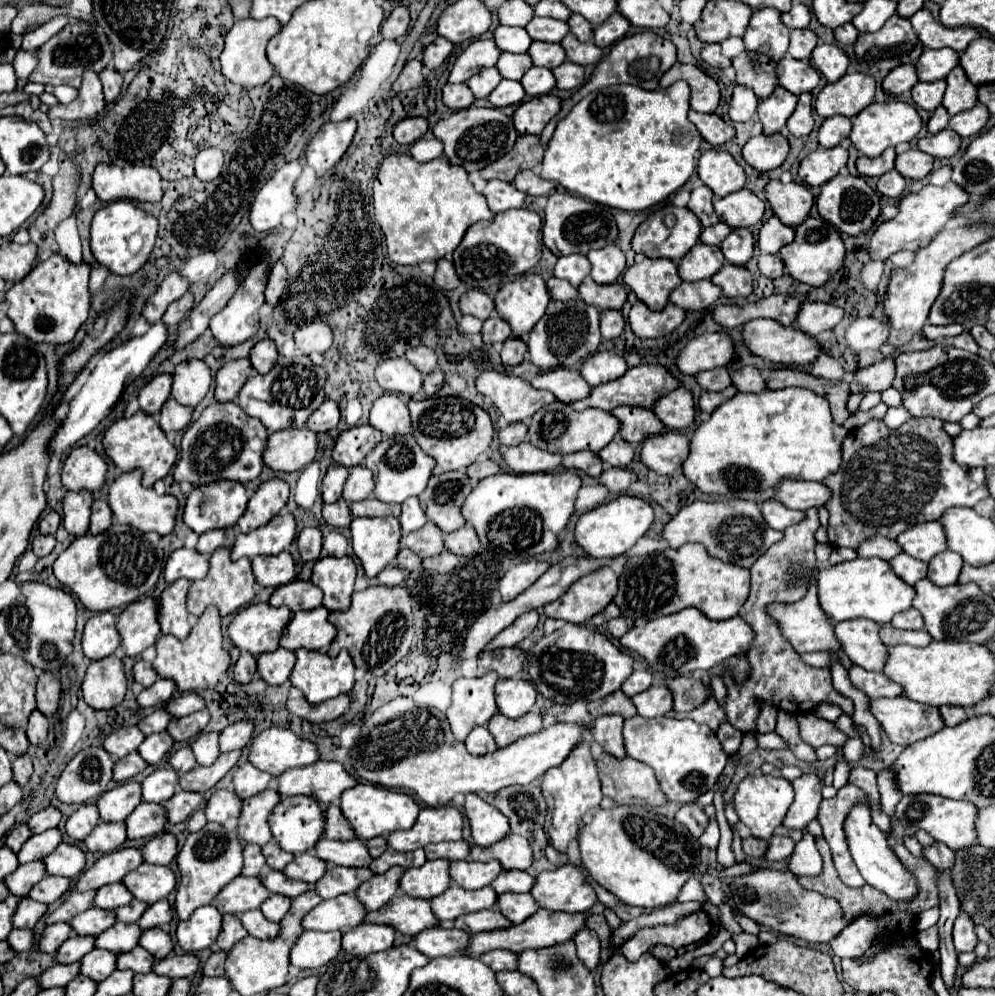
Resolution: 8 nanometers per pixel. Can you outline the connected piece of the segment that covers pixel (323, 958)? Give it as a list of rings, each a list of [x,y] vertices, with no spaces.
[[[306,930],[298,944],[290,952],[290,962],[300,968],[320,968],[334,960],[334,956],[342,950],[342,932],[314,932]]]

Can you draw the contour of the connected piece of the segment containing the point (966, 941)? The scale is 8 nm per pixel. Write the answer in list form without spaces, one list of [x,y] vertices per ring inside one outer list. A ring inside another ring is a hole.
[[[960,912],[954,922],[954,946],[958,952],[974,952],[978,944],[978,936],[974,932],[974,924],[966,912]]]

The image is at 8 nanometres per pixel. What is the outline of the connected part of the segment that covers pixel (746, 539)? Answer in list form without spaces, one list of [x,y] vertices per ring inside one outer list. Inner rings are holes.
[[[732,500],[732,502],[692,502],[684,506],[666,526],[664,526],[664,538],[670,542],[672,548],[680,548],[686,542],[702,542],[710,556],[720,558],[722,562],[730,562],[742,568],[750,568],[758,556],[770,548],[770,544],[776,544],[782,540],[782,532],[772,530],[756,502],[746,500]]]

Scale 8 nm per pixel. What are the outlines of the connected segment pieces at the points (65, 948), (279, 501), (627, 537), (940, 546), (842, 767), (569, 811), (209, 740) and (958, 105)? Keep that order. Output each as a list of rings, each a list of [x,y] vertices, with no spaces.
[[[70,936],[60,948],[58,948],[58,962],[72,964],[80,962],[82,956],[86,956],[90,950],[94,950],[94,936]]]
[[[280,478],[262,482],[260,488],[256,490],[256,494],[250,498],[244,516],[238,520],[240,530],[250,532],[250,530],[256,530],[258,526],[264,526],[266,522],[270,522],[286,504],[288,494],[290,494],[290,488]]]
[[[622,494],[580,516],[580,520],[576,522],[576,542],[592,558],[616,558],[628,552],[638,542],[638,538],[642,538],[648,532],[652,520],[654,510],[648,502],[636,496]]]
[[[924,522],[914,524],[914,528],[908,528],[902,532],[896,542],[900,548],[924,562],[930,562],[938,552],[948,550],[946,548],[946,532],[942,532],[942,524],[938,522]]]
[[[842,748],[836,750],[836,767],[833,776],[833,786],[839,790],[848,783],[850,774],[850,766],[846,764],[844,760],[844,754],[842,754]]]
[[[590,740],[578,744],[560,766],[550,768],[550,772],[544,774],[540,788],[548,802],[548,816],[546,816],[546,828],[544,828],[548,836],[548,844],[564,854],[568,844],[578,838],[580,822],[584,820],[584,816],[592,812],[596,806],[600,806],[600,800],[602,800],[596,764],[590,754]]]
[[[220,732],[200,734],[200,736],[190,744],[190,748],[194,750],[194,756],[196,756],[196,760],[198,760],[200,766],[210,766],[210,764],[214,764],[216,756],[220,754],[218,736],[220,736]]]
[[[956,66],[946,76],[946,82],[948,82],[948,88],[946,88],[942,104],[944,104],[944,108],[948,110],[950,116],[976,106],[976,102],[978,102],[978,98],[976,98],[976,86],[970,84],[970,80],[966,78],[966,74],[962,72],[960,66]]]

